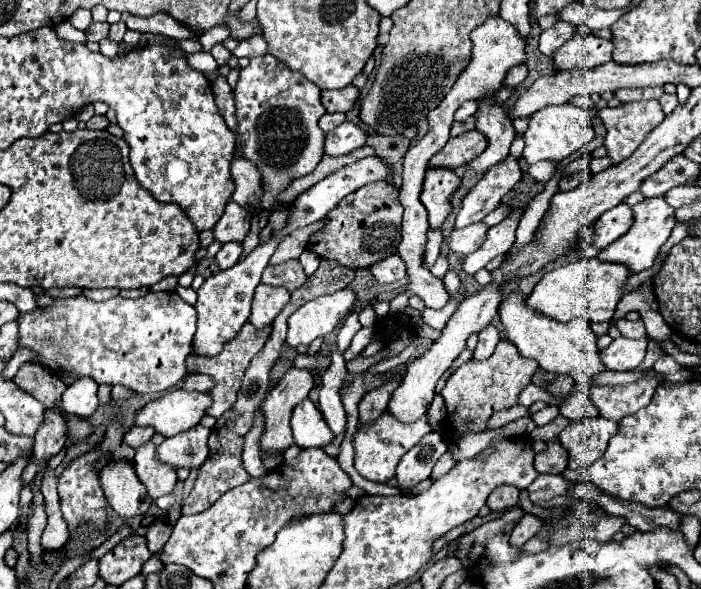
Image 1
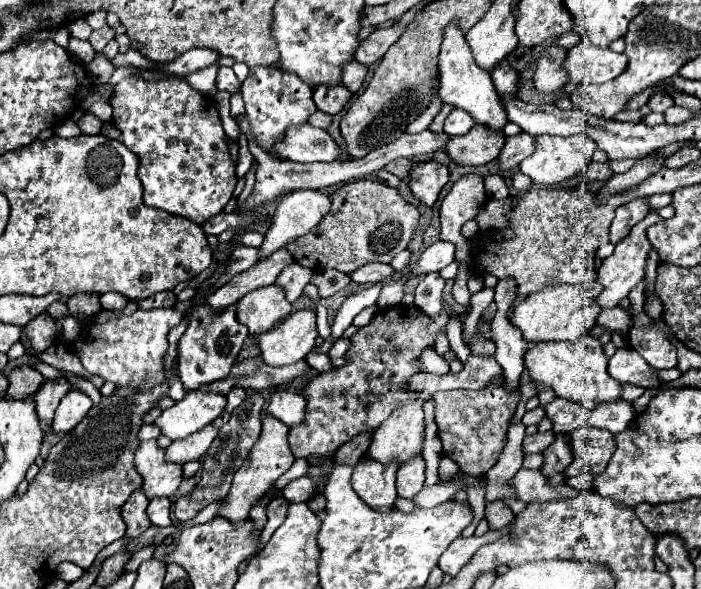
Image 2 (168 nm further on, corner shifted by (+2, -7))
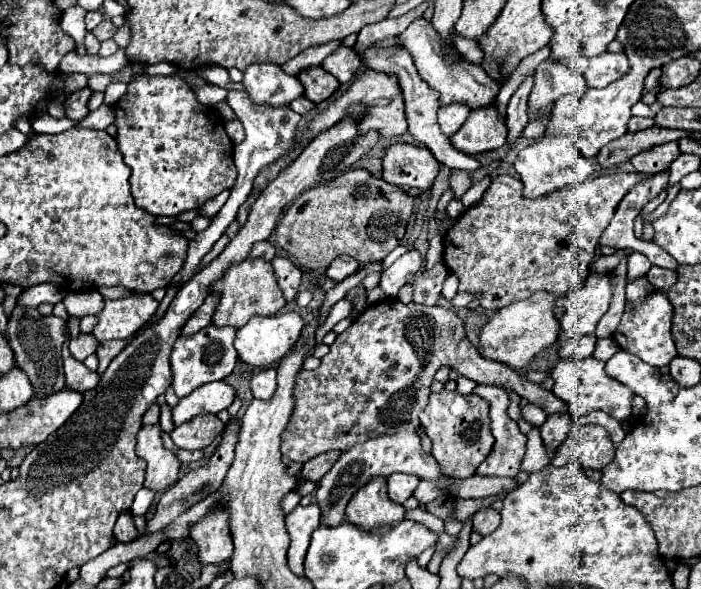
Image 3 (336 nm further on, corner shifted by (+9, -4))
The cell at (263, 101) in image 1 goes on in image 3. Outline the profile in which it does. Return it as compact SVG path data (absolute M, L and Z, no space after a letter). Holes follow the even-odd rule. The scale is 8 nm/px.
M268 62L248 66L242 86L254 104L268 104L272 108L288 108L292 100L304 96L304 86L296 76Z

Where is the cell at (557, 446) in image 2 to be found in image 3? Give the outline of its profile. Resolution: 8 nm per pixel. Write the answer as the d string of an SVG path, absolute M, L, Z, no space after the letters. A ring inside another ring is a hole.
M550 416L540 426L544 448L550 456L554 456L556 448L566 440L566 436L568 436L568 432L572 432L572 428L576 428L576 420L570 416Z

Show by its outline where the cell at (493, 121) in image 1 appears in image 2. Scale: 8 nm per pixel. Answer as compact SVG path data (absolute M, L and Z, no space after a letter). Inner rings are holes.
M451 21L443 31L443 43L441 43L441 53L439 53L439 81L441 81L441 99L445 103L451 103L471 113L479 125L487 125L495 131L501 131L501 127L507 123L507 115L503 111L503 105L491 81L491 75L489 71L483 71L475 63L471 49L467 47L465 33L457 25L457 21Z

